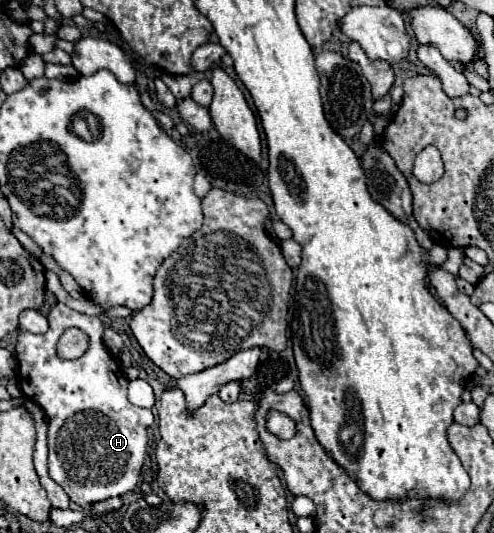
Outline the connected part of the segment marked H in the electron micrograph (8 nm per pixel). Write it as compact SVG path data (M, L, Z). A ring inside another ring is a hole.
M55 304L49 312L49 330L45 334L31 334L19 330L17 348L19 360L19 386L21 392L41 406L49 422L49 476L67 492L71 502L79 506L89 506L105 498L123 496L131 492L141 474L141 466L147 454L147 428L153 422L151 410L133 406L127 400L127 376L123 374L119 362L103 344L103 322L97 316L87 316L77 310L71 310L65 304ZM67 328L79 328L89 336L89 348L77 360L61 360L55 352L57 338Z

